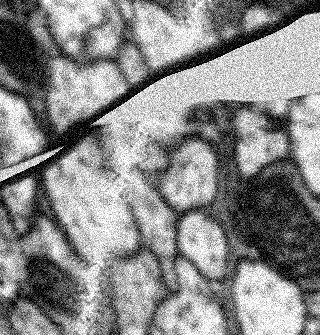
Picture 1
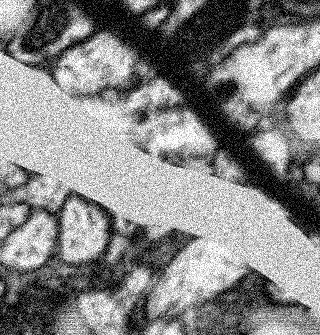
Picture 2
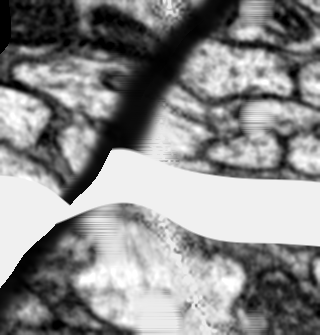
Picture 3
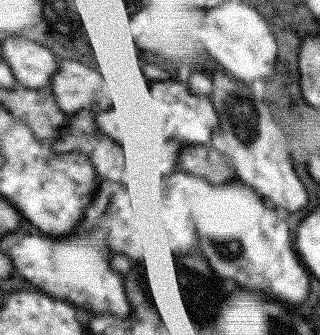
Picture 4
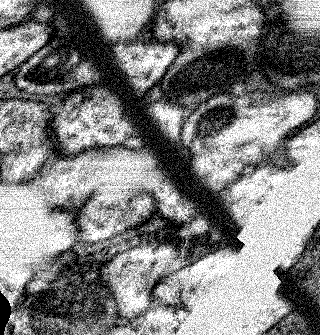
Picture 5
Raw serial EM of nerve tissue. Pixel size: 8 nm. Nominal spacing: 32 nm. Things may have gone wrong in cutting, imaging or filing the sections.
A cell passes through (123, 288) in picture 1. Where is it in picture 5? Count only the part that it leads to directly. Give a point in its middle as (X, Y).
(23, 126)

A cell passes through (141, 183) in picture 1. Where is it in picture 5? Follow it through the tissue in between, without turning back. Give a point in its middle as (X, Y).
(74, 181)

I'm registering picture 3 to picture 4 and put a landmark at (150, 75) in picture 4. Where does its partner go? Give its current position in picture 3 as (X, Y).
(211, 164)

